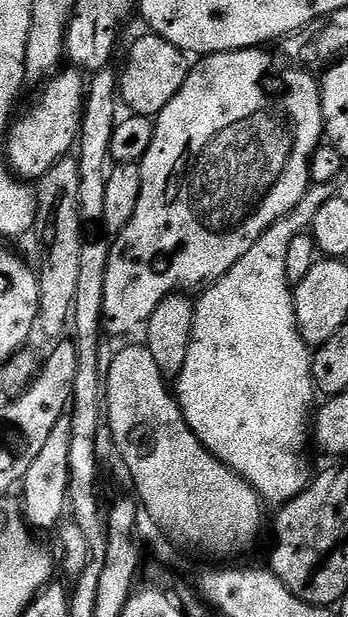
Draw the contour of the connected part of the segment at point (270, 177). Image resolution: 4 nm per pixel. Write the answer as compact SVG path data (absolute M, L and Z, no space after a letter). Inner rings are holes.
M250 49L247 51L224 51L218 55L207 55L198 58L192 64L187 81L175 97L167 105L167 109L155 116L153 140L147 149L147 153L139 160L139 174L141 188L139 189L139 201L135 205L135 213L131 221L112 240L109 249L109 263L106 265L106 281L103 282L103 327L110 336L128 336L128 331L140 328L149 322L151 313L167 296L174 293L193 293L196 287L212 288L228 271L233 268L235 261L255 245L263 236L269 234L271 225L279 221L307 193L311 186L309 178L309 161L322 146L325 135L325 118L321 108L321 85L315 78L312 79L300 66L277 67L277 63L268 55L265 49Z

